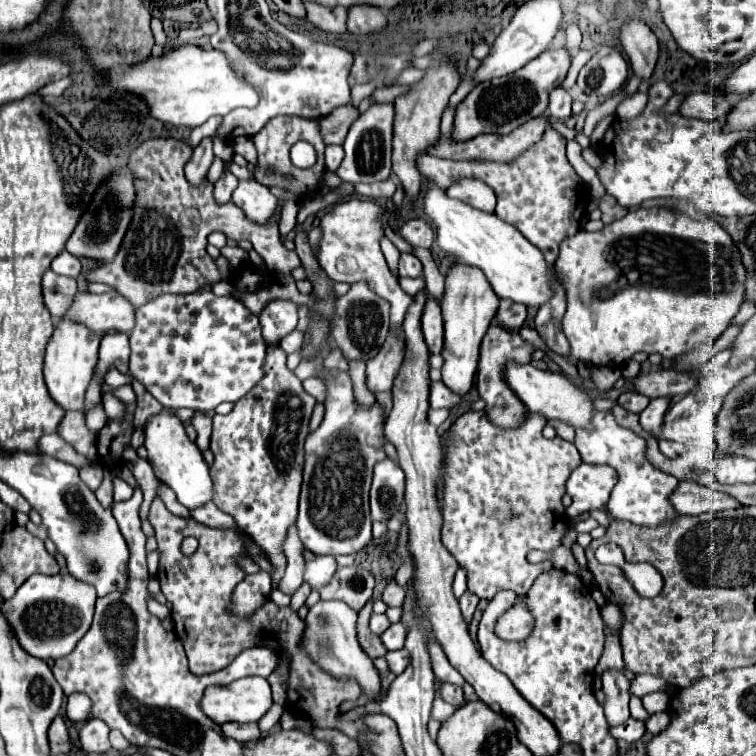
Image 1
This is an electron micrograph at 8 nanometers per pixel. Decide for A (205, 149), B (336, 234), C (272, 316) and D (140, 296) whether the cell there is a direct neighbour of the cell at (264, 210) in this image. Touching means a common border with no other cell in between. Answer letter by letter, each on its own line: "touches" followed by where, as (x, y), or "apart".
A: apart
B: apart
C: apart
D: touches (252, 220)

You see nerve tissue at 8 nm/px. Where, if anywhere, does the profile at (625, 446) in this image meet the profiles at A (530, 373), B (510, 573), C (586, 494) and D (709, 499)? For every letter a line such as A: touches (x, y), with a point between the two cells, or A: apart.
A: touches (592, 424)
B: touches (578, 451)
C: touches (615, 472)
D: touches (668, 500)

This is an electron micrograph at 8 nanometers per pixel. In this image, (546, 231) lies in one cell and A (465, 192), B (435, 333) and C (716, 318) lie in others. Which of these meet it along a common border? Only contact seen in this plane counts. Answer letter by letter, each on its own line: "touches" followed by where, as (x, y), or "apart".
A: touches (484, 183)
B: apart
C: touches (563, 241)

